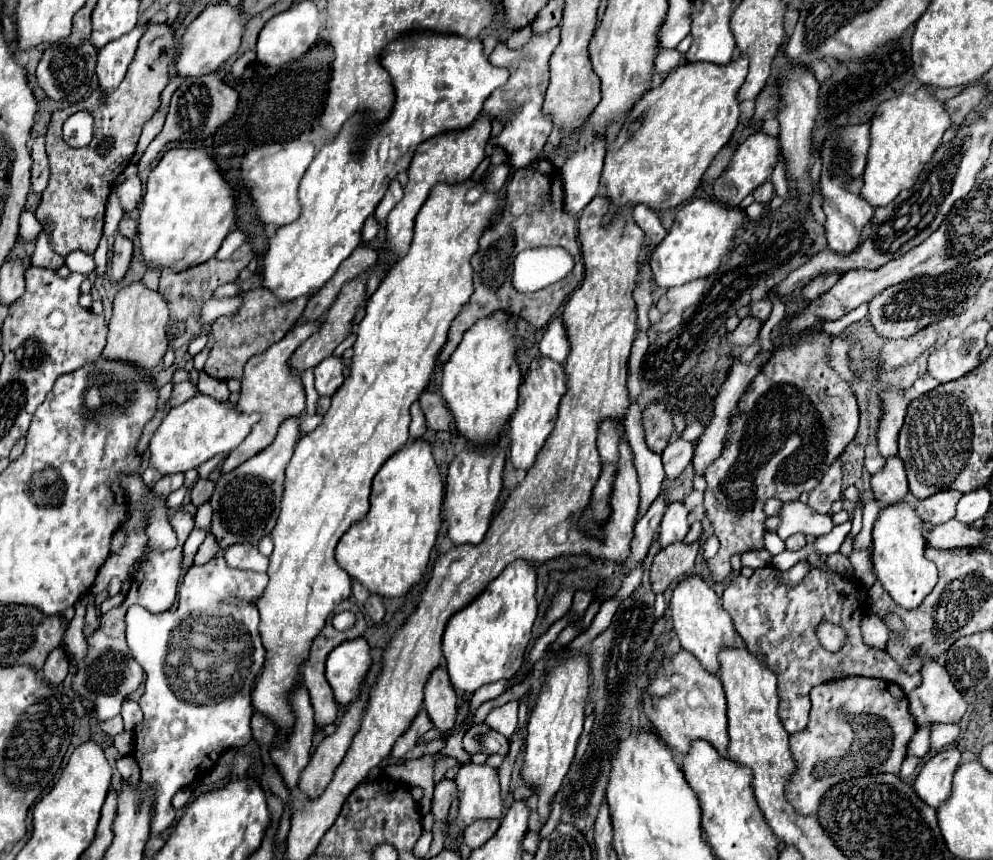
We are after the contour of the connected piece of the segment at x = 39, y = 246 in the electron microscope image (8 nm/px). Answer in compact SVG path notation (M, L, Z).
M44 222L42 230L40 230L38 238L36 238L36 250L34 250L32 258L30 258L30 262L32 262L32 266L50 266L50 268L56 270L56 268L64 266L64 258L52 250L50 230L52 230L52 226L48 226L48 222Z

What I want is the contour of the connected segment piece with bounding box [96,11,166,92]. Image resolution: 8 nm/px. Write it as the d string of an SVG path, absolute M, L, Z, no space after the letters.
M159 11L144 28L134 28L126 36L116 38L116 40L112 40L112 42L108 42L106 46L100 48L100 52L98 52L98 64L96 64L96 74L98 74L100 86L104 90L110 92L114 86L118 86L118 82L122 82L122 78L126 74L126 68L128 68L130 60L134 58L138 40L146 32L148 26L155 23L164 23L165 20L164 12Z

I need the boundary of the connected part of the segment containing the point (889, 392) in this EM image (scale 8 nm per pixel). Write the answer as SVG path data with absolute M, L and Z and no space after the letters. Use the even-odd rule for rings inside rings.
M886 388L882 392L882 404L884 404L884 416L880 420L878 428L878 450L882 458L892 458L898 452L898 430L904 422L904 412L910 400L902 396L902 390L898 388Z

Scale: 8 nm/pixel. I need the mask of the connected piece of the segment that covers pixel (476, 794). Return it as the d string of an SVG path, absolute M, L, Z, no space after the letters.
M466 764L456 776L460 790L460 808L456 824L450 824L450 834L458 836L470 822L478 818L502 818L500 778L498 768L490 764Z

